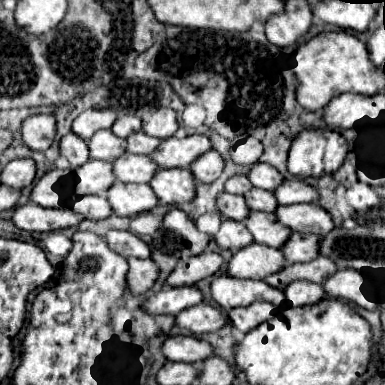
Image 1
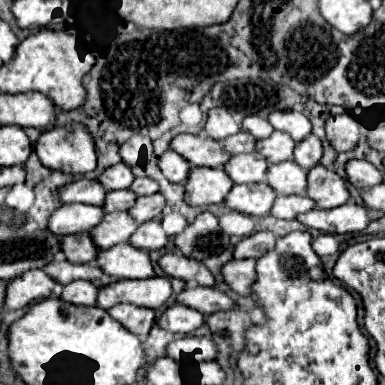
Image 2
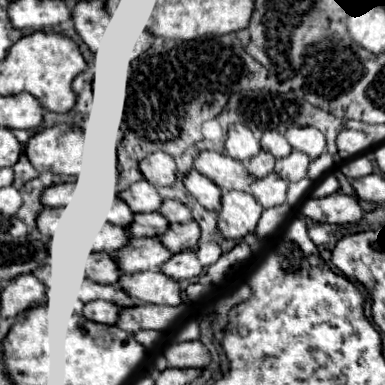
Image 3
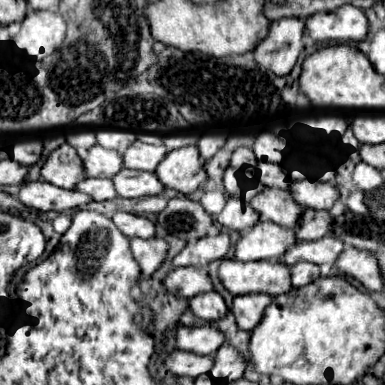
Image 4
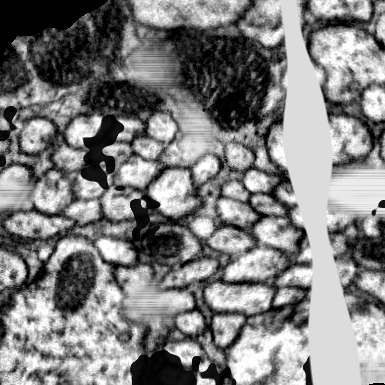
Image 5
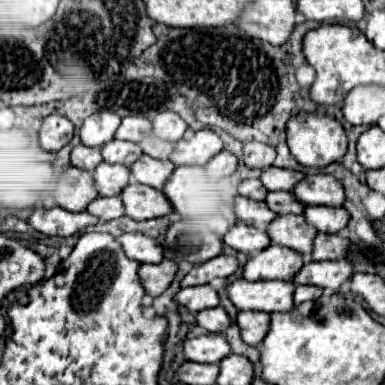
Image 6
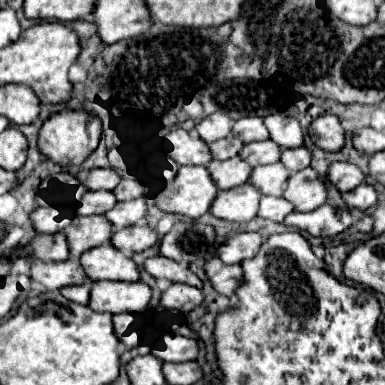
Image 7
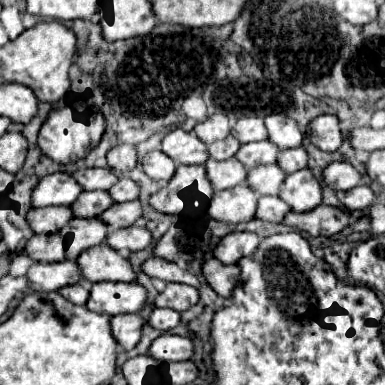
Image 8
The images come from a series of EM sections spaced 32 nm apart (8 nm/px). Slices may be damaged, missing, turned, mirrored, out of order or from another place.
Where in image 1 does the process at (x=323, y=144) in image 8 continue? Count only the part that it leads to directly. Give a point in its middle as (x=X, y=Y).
(x=39, y=132)

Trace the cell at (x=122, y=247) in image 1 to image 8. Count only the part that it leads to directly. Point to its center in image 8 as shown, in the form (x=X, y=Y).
(x=232, y=246)

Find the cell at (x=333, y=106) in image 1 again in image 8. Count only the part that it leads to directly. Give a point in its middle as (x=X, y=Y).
(x=16, y=102)

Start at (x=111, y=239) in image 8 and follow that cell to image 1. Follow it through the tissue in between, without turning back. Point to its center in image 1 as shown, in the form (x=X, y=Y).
(x=233, y=235)

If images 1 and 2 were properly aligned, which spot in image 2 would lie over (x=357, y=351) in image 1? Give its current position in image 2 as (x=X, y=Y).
(x=27, y=351)

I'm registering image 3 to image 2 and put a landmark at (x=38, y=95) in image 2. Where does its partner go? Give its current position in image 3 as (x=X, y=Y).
(x=30, y=98)

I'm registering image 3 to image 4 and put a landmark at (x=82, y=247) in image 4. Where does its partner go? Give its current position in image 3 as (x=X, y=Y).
(x=297, y=256)

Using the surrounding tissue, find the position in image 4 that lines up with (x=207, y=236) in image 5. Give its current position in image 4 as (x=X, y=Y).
(x=219, y=212)

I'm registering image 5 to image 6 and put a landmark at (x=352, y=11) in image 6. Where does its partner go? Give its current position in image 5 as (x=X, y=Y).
(x=359, y=10)

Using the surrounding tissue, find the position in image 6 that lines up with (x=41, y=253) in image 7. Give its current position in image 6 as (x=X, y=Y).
(x=343, y=253)

